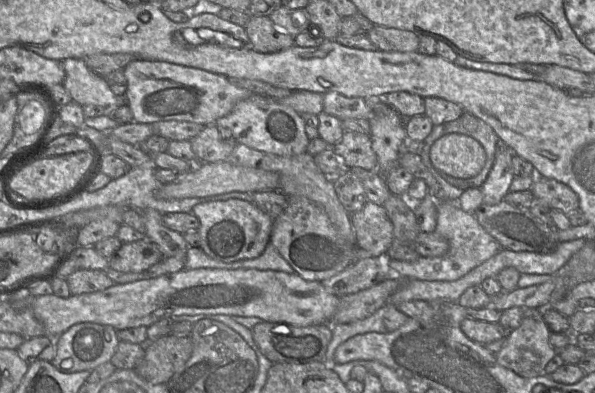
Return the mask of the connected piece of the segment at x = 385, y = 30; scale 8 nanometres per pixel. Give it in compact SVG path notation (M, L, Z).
M373 25L368 38L379 50L387 52L417 51L419 44L419 36L412 31L379 25Z

